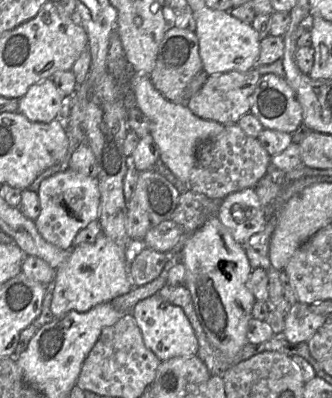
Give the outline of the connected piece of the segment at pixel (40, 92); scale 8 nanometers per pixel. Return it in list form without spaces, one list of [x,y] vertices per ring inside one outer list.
[[[46,79],[32,85],[19,99],[18,112],[28,120],[38,123],[50,123],[63,114],[65,98],[52,79]]]

